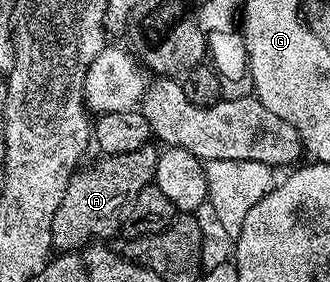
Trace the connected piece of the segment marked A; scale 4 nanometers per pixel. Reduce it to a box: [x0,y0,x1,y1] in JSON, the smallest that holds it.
[51,145,159,253]

